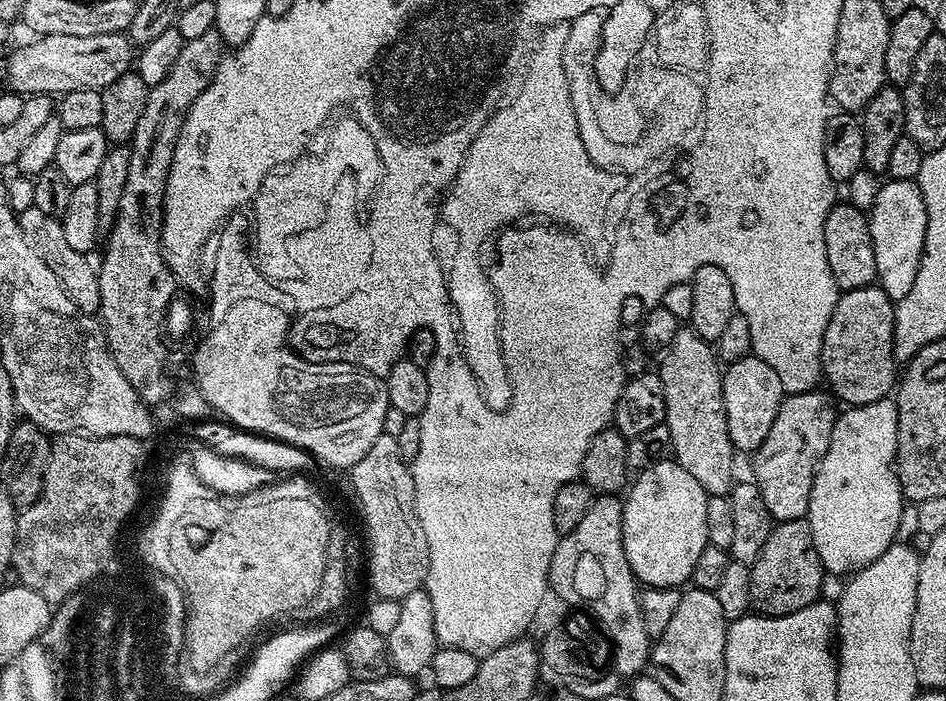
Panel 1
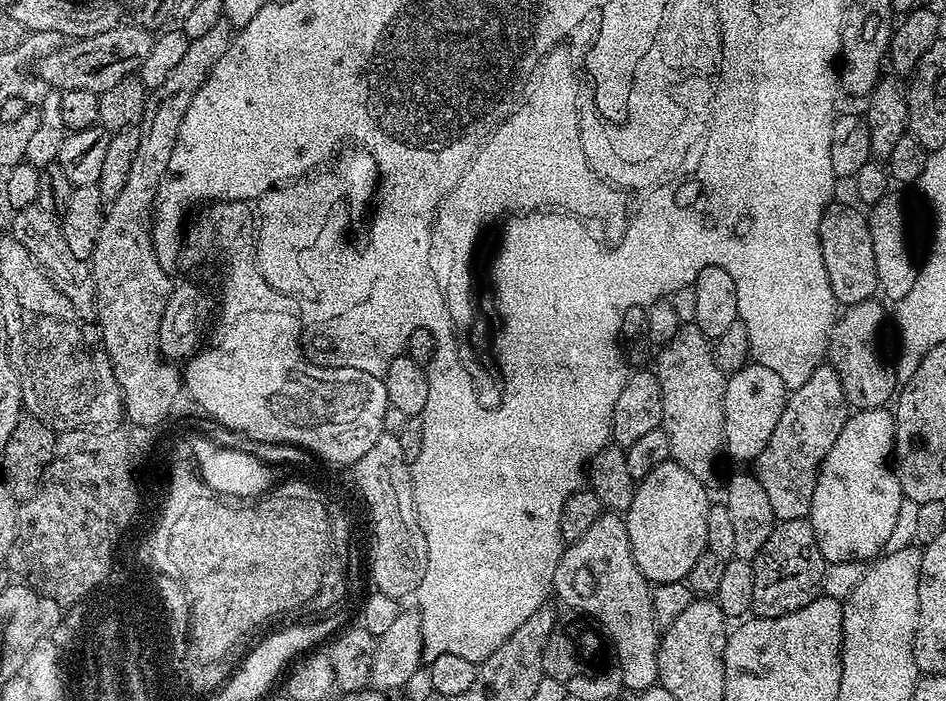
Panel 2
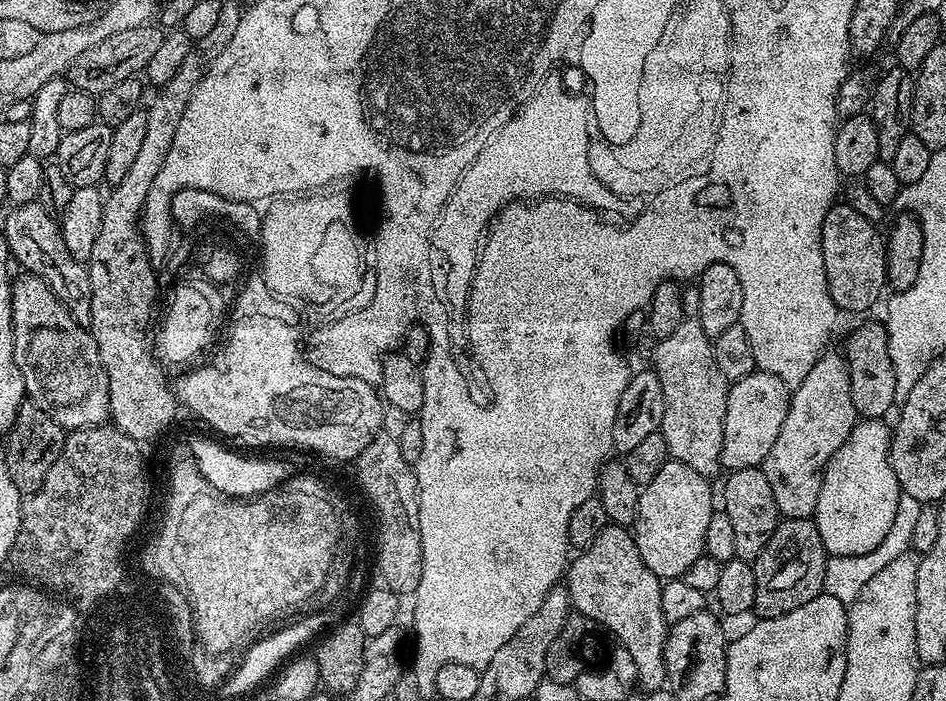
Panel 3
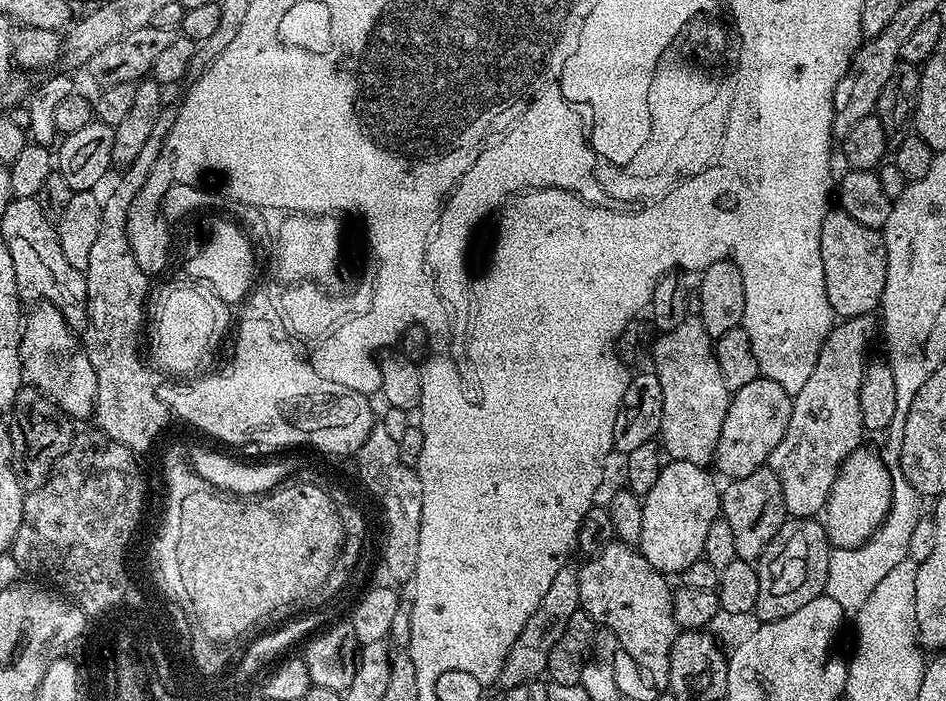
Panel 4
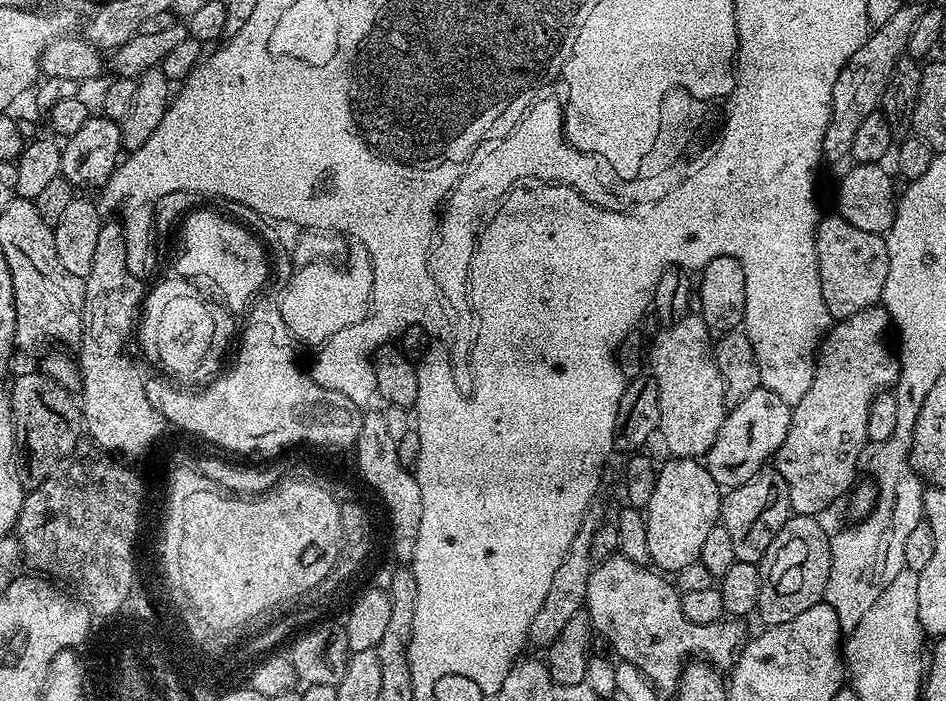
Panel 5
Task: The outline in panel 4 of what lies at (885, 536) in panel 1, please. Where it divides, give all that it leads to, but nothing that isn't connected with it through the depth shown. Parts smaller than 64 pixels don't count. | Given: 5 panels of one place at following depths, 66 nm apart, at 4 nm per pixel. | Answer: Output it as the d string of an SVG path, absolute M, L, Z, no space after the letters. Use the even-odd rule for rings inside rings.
M861 446L844 459L838 478L830 490L828 503L822 513L823 523L832 548L859 548L874 535L886 518L892 501L892 473L883 455L879 451L871 452L867 446Z

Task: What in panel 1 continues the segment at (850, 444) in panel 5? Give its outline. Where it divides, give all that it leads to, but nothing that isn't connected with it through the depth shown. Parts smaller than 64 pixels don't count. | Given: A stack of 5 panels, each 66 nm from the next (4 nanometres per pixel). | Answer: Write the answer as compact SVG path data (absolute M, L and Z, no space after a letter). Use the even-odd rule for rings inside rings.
M820 391L785 395L778 410L778 418L774 418L770 434L766 434L766 442L762 442L762 446L758 446L751 457L752 472L756 475L753 476L754 483L773 521L803 520L808 515L816 467L830 446L830 434L834 434L838 415L837 401L827 391Z

